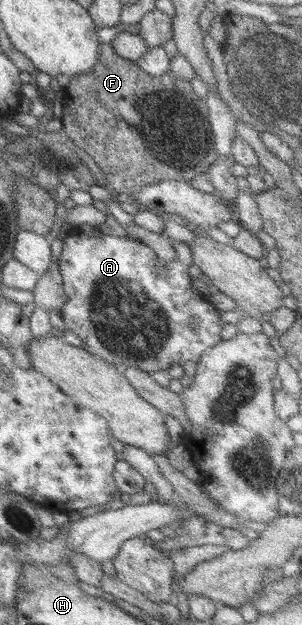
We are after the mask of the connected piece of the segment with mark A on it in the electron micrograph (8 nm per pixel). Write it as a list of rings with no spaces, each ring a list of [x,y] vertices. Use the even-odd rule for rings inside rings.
[[[81,232],[65,236],[62,240],[62,252],[57,264],[67,301],[59,311],[60,317],[65,328],[81,339],[82,347],[87,353],[108,364],[133,366],[152,374],[167,369],[173,363],[195,363],[206,349],[221,340],[219,330],[224,323],[217,310],[189,284],[187,268],[192,264],[189,246],[168,238],[172,241],[176,256],[166,263],[163,275],[156,274],[154,270],[156,255],[153,251],[139,240],[128,236],[117,237],[102,233],[99,236],[89,236]],[[191,319],[197,322],[195,328],[189,326]]]

